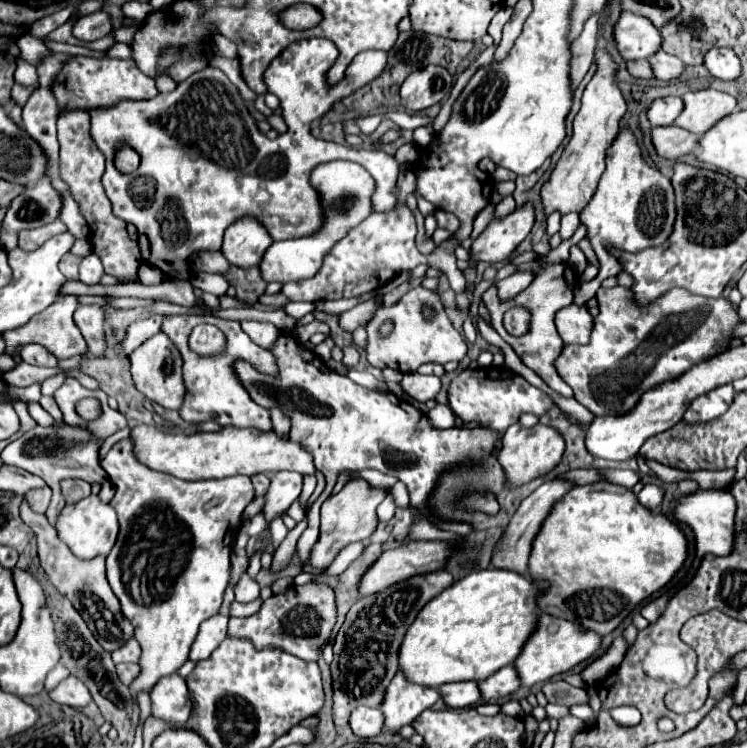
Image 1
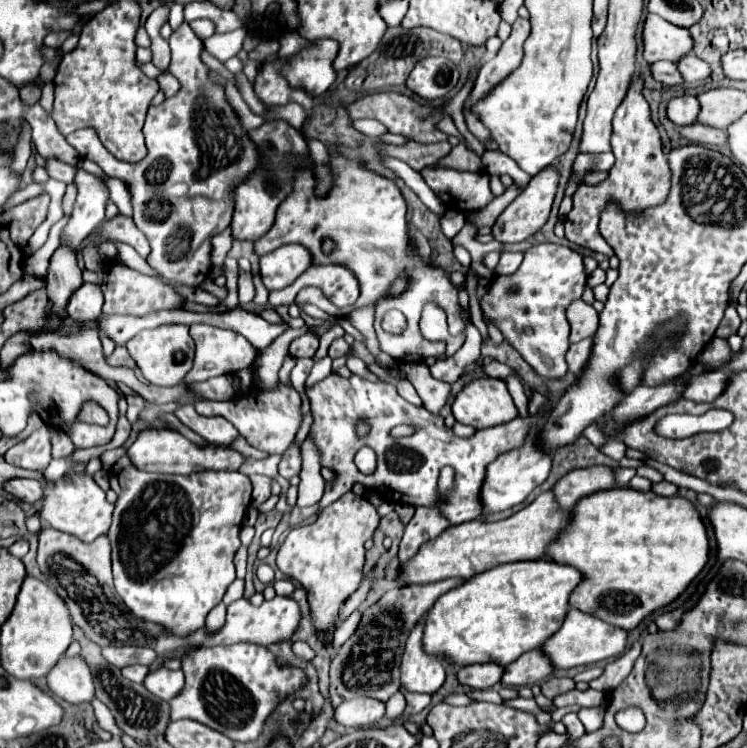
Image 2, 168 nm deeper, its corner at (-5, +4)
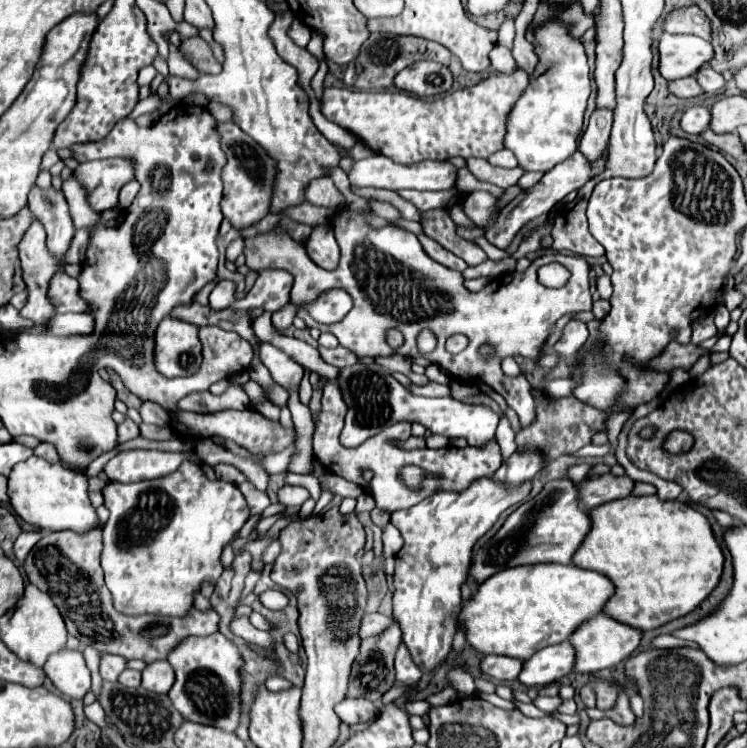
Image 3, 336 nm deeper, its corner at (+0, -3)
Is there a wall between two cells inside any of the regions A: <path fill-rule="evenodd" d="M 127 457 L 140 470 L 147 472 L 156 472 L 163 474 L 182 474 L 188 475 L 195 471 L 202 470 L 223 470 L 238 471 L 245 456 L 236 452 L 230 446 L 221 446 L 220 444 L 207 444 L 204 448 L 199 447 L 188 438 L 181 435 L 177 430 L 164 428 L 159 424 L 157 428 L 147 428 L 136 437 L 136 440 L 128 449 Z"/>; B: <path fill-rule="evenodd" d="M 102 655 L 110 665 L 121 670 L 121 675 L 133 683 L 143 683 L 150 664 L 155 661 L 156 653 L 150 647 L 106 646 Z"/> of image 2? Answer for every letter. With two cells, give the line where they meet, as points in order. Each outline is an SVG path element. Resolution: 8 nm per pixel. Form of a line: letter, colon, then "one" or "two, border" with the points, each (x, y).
A: one
B: two, border (148, 666), (134, 663), (126, 665), (121, 670)

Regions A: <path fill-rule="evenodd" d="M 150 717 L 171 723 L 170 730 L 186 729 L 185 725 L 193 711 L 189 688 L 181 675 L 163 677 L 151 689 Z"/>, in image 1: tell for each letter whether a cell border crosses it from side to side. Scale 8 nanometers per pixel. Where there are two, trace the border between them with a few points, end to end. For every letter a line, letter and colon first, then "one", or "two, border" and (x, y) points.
A: one

